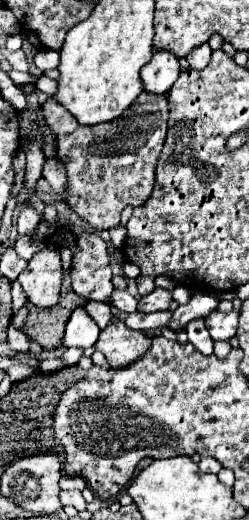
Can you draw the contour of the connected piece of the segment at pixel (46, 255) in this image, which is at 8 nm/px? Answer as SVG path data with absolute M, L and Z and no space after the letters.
M52 250L38 252L28 268L18 276L28 300L36 308L52 308L60 300L60 284L62 284L62 262L60 254Z

